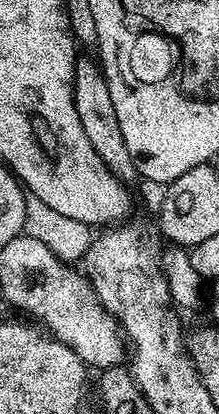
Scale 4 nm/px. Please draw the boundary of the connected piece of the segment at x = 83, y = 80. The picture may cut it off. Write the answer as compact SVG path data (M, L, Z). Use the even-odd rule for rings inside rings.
M76 57L73 72L73 104L77 108L77 116L81 119L81 128L85 128L85 136L89 136L89 144L93 144L93 152L101 156L101 160L109 168L109 172L124 184L136 181L135 165L125 148L125 140L121 136L121 126L117 124L117 112L113 112L113 96L109 96L109 84L103 74L102 65L94 57Z

